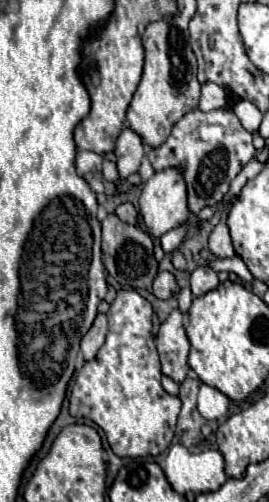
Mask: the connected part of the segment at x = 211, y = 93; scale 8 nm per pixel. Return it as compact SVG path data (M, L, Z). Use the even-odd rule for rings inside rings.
M206 83L202 85L202 95L200 95L200 111L214 111L214 109L226 109L228 107L228 99L226 99L226 91L214 83Z

